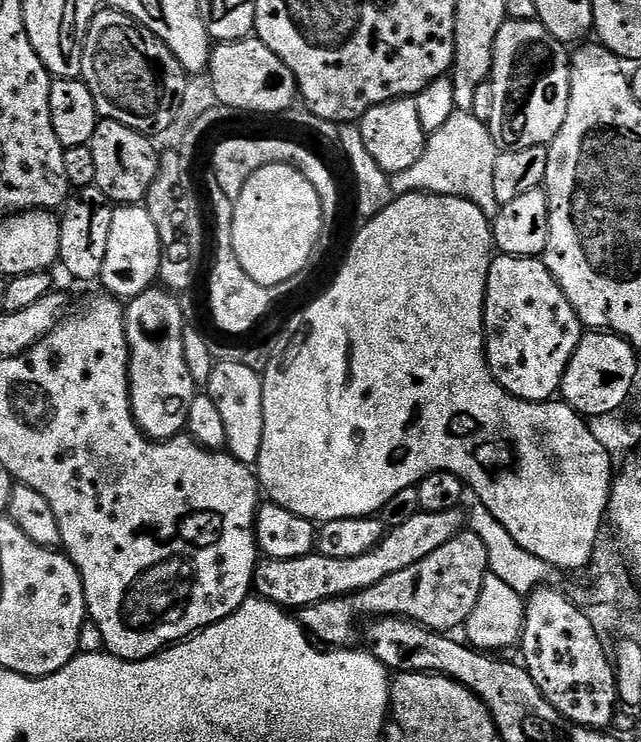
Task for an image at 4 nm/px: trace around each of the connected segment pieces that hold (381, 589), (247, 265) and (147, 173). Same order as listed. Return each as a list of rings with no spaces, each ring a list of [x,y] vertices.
[[[465,530],[450,538],[446,546],[438,546],[434,554],[426,554],[422,562],[414,562],[414,566],[406,566],[406,570],[398,570],[398,574],[382,578],[382,582],[375,586],[356,592],[353,596],[339,596],[299,609],[298,619],[309,636],[321,645],[331,646],[336,650],[355,645],[352,643],[358,640],[356,619],[359,616],[404,616],[426,626],[431,632],[452,634],[456,627],[459,629],[464,626],[470,618],[471,611],[478,602],[478,594],[482,591],[483,579],[488,574],[487,552],[482,539]]]
[[[271,164],[262,166],[258,174],[250,177],[250,182],[242,186],[242,194],[231,205],[232,208],[232,245],[234,254],[238,254],[238,262],[242,262],[242,270],[267,288],[284,286],[287,280],[292,280],[308,264],[320,235],[326,232],[322,202],[318,198],[318,190],[310,186],[310,182],[292,164]]]
[[[101,119],[94,130],[94,138],[91,142],[92,153],[94,154],[94,167],[97,168],[95,187],[106,194],[113,205],[121,204],[140,204],[141,201],[151,193],[152,184],[156,177],[160,175],[160,166],[162,163],[161,153],[156,153],[156,148],[151,144],[149,137],[143,132],[134,130],[130,126],[122,126],[122,122]]]

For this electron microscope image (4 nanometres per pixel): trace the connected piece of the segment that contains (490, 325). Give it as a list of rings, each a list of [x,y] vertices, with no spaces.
[[[497,255],[488,271],[484,295],[484,351],[488,353],[488,368],[494,378],[519,400],[548,402],[560,392],[566,366],[582,335],[582,325],[576,307],[568,300],[568,292],[560,289],[545,261],[531,256]]]

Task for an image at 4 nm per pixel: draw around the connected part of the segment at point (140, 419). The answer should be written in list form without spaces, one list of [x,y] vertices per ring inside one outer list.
[[[163,286],[147,288],[140,296],[127,301],[124,310],[124,325],[128,339],[128,385],[132,399],[132,413],[136,424],[149,440],[168,440],[171,436],[181,435],[187,429],[190,402],[198,394],[198,385],[190,378],[186,366],[186,353],[182,350],[182,334],[186,327],[184,312],[175,295]]]

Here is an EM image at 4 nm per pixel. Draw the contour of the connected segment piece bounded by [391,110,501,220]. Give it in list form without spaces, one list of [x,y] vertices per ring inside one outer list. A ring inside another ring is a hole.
[[[457,111],[449,121],[429,135],[422,158],[411,168],[391,175],[391,190],[395,197],[412,192],[438,193],[440,196],[462,197],[474,202],[490,220],[500,212],[495,197],[494,162],[500,147],[493,140],[487,123],[472,112]]]

